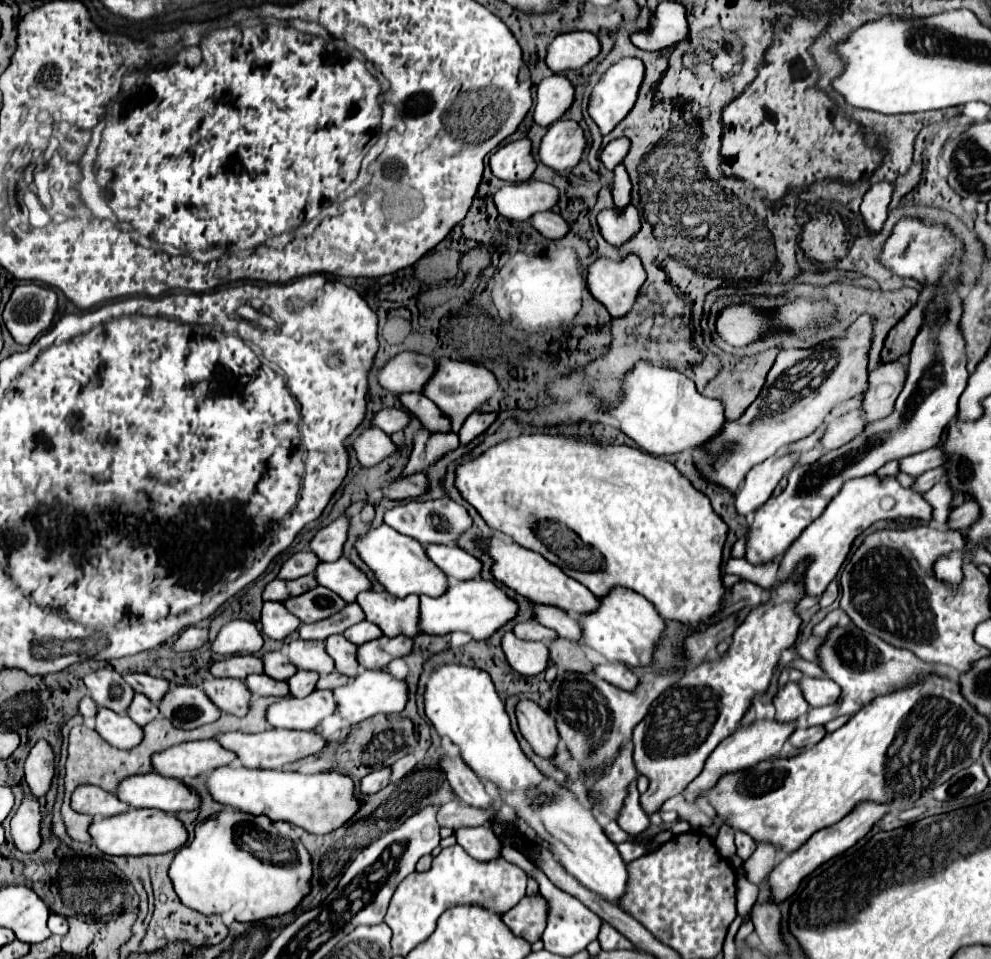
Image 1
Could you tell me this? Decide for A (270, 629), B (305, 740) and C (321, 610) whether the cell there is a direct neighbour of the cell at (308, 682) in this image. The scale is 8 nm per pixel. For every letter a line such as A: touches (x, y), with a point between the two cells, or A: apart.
A: apart
B: apart
C: apart

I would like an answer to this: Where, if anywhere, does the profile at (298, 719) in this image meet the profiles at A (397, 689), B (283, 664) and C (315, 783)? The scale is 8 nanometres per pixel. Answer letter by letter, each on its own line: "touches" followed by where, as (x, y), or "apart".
A: touches (335, 701)
B: apart
C: apart

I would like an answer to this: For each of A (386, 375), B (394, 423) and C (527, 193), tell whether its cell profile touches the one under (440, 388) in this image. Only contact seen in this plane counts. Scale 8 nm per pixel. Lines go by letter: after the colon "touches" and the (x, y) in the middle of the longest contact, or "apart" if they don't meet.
A: touches (431, 375)
B: apart
C: apart

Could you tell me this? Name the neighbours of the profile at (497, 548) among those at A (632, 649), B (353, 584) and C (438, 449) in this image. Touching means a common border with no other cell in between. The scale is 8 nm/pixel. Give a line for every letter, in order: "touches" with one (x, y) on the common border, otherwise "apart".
A: touches (592, 610)
B: apart
C: apart

